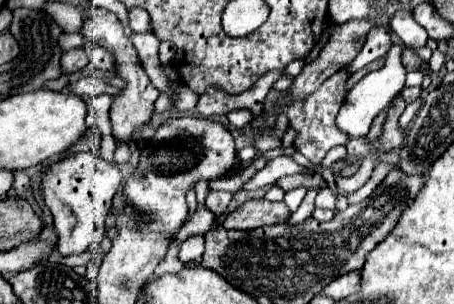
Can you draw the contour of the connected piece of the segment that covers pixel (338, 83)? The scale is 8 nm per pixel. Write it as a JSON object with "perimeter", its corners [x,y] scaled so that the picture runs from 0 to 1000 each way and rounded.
{"perimeter":[[[758,230],[740,237],[731,257],[722,257],[692,309],[683,309],[683,322],[674,322],[674,336],[648,336],[639,342],[626,368],[639,395],[639,414],[648,428],[656,428],[656,461],[648,467],[652,493],[678,520],[687,539],[705,539],[718,513],[718,500],[740,480],[740,474],[762,474],[762,447],[736,414],[736,388],[762,322],[762,303],[758,303],[758,276],[762,276],[762,257],[767,243]]]}

